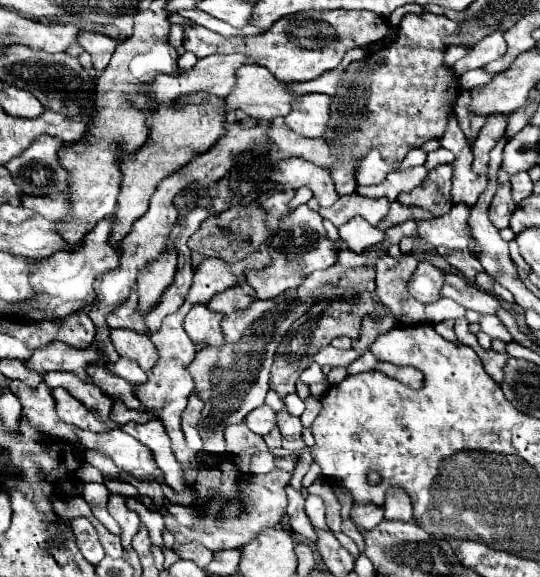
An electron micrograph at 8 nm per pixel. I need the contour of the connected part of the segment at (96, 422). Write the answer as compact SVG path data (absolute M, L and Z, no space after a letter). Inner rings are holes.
M53 389L51 393L57 403L57 415L65 423L77 425L79 429L89 429L93 433L101 433L101 431L117 425L111 419L99 419L93 411L89 411L79 399L69 395L69 391L65 391L65 389Z

